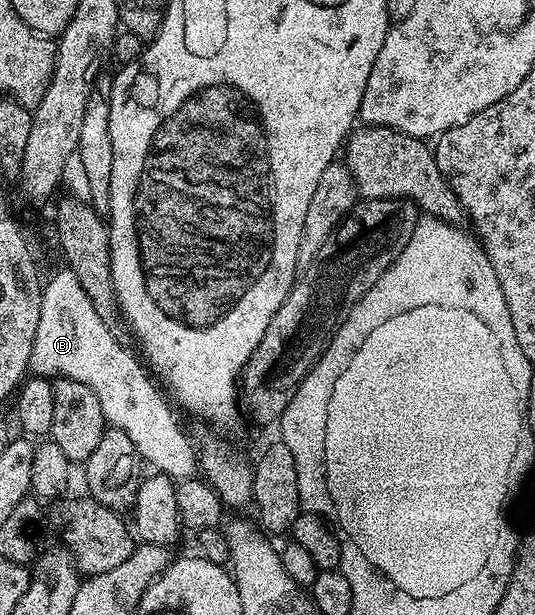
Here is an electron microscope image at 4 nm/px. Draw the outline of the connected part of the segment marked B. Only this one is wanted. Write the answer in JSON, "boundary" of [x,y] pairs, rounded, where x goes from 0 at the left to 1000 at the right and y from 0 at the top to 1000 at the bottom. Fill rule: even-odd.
{"boundary":[[[114,439],[93,455],[88,452],[79,468],[75,528],[67,532],[54,602],[65,610],[114,611],[164,626],[179,639],[179,652],[187,652],[200,689],[245,712],[271,754],[327,782],[364,777],[372,767],[368,732],[310,657],[312,644],[295,637],[267,585],[221,559],[222,546],[194,528],[187,509],[164,489],[164,476],[142,457],[142,444]]]}

